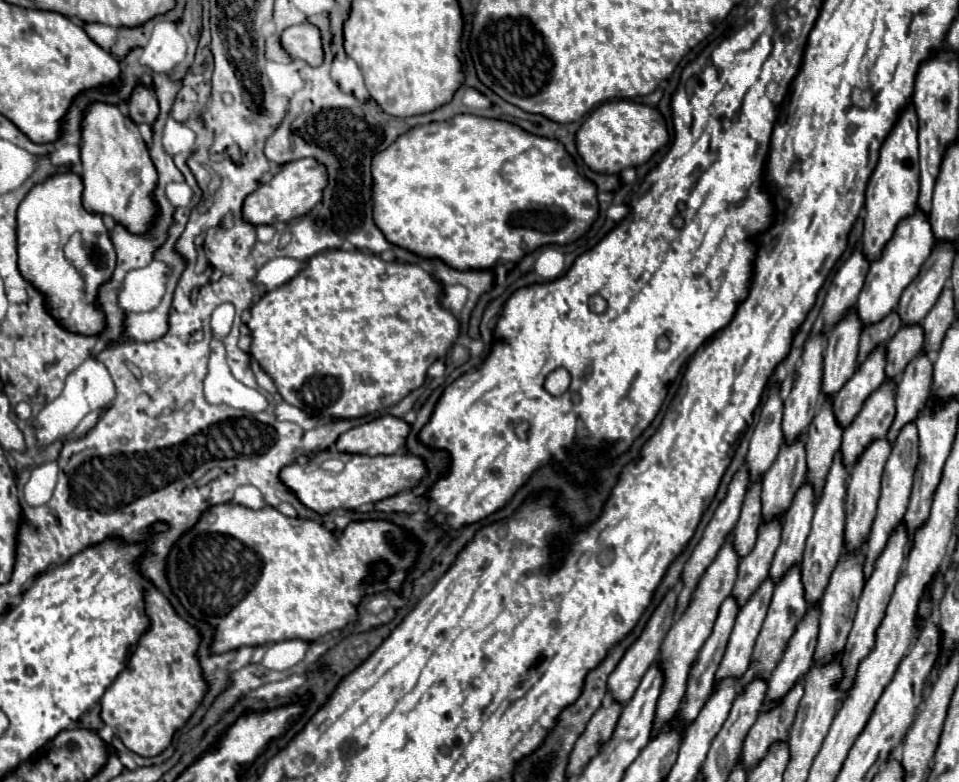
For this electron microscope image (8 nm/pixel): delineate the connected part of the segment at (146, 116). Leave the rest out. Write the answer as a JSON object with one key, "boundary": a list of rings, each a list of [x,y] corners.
{"boundary":[[[137,83],[133,87],[133,93],[131,93],[131,99],[129,99],[129,115],[135,123],[147,123],[151,125],[155,121],[159,113],[159,105],[157,105],[157,99],[153,95],[153,91],[143,85],[143,83]]]}

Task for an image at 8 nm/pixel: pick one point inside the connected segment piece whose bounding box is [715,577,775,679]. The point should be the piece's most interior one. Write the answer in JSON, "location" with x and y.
{"location":[748,624]}

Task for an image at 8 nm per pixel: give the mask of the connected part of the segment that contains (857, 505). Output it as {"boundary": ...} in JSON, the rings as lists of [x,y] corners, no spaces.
{"boundary":[[[875,439],[871,445],[865,447],[857,463],[851,467],[851,477],[847,481],[847,499],[845,499],[845,515],[847,515],[847,525],[845,525],[845,543],[849,549],[857,549],[863,545],[867,539],[873,519],[875,519],[875,509],[879,501],[879,489],[881,489],[881,473],[885,467],[885,461],[891,453],[891,443],[887,439]]]}

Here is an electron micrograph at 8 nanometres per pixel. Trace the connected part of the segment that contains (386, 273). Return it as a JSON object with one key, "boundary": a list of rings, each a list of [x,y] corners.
{"boundary":[[[323,251],[313,255],[307,261],[307,267],[299,271],[289,283],[281,285],[275,291],[265,293],[257,303],[251,305],[251,319],[247,321],[247,327],[251,331],[251,349],[249,355],[253,361],[261,365],[261,369],[271,377],[271,381],[277,387],[277,393],[289,403],[299,407],[311,417],[331,417],[331,419],[359,419],[369,413],[377,413],[383,409],[389,409],[391,405],[399,403],[407,393],[413,389],[421,387],[427,375],[427,367],[435,363],[437,359],[445,357],[451,343],[459,337],[459,321],[455,315],[445,311],[439,305],[439,295],[441,295],[441,285],[419,265],[399,265],[399,263],[387,263],[377,255],[365,255],[363,251]]]}

